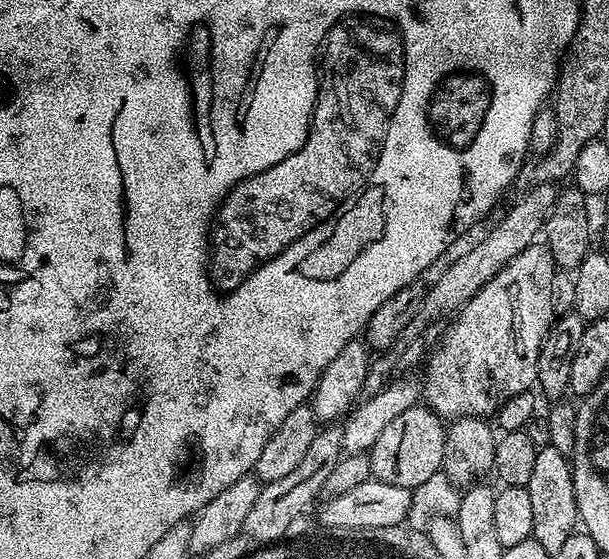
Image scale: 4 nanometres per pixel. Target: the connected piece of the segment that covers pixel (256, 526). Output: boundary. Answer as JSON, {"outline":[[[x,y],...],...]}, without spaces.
{"outline":[[[325,427],[311,439],[311,447],[307,447],[302,461],[295,467],[295,471],[289,472],[283,479],[275,479],[262,484],[259,491],[259,499],[255,499],[251,511],[247,514],[247,523],[243,533],[250,541],[263,541],[259,543],[275,543],[297,520],[301,517],[301,512],[316,499],[322,496],[327,475],[339,463],[343,456],[343,435],[340,428]]]}

